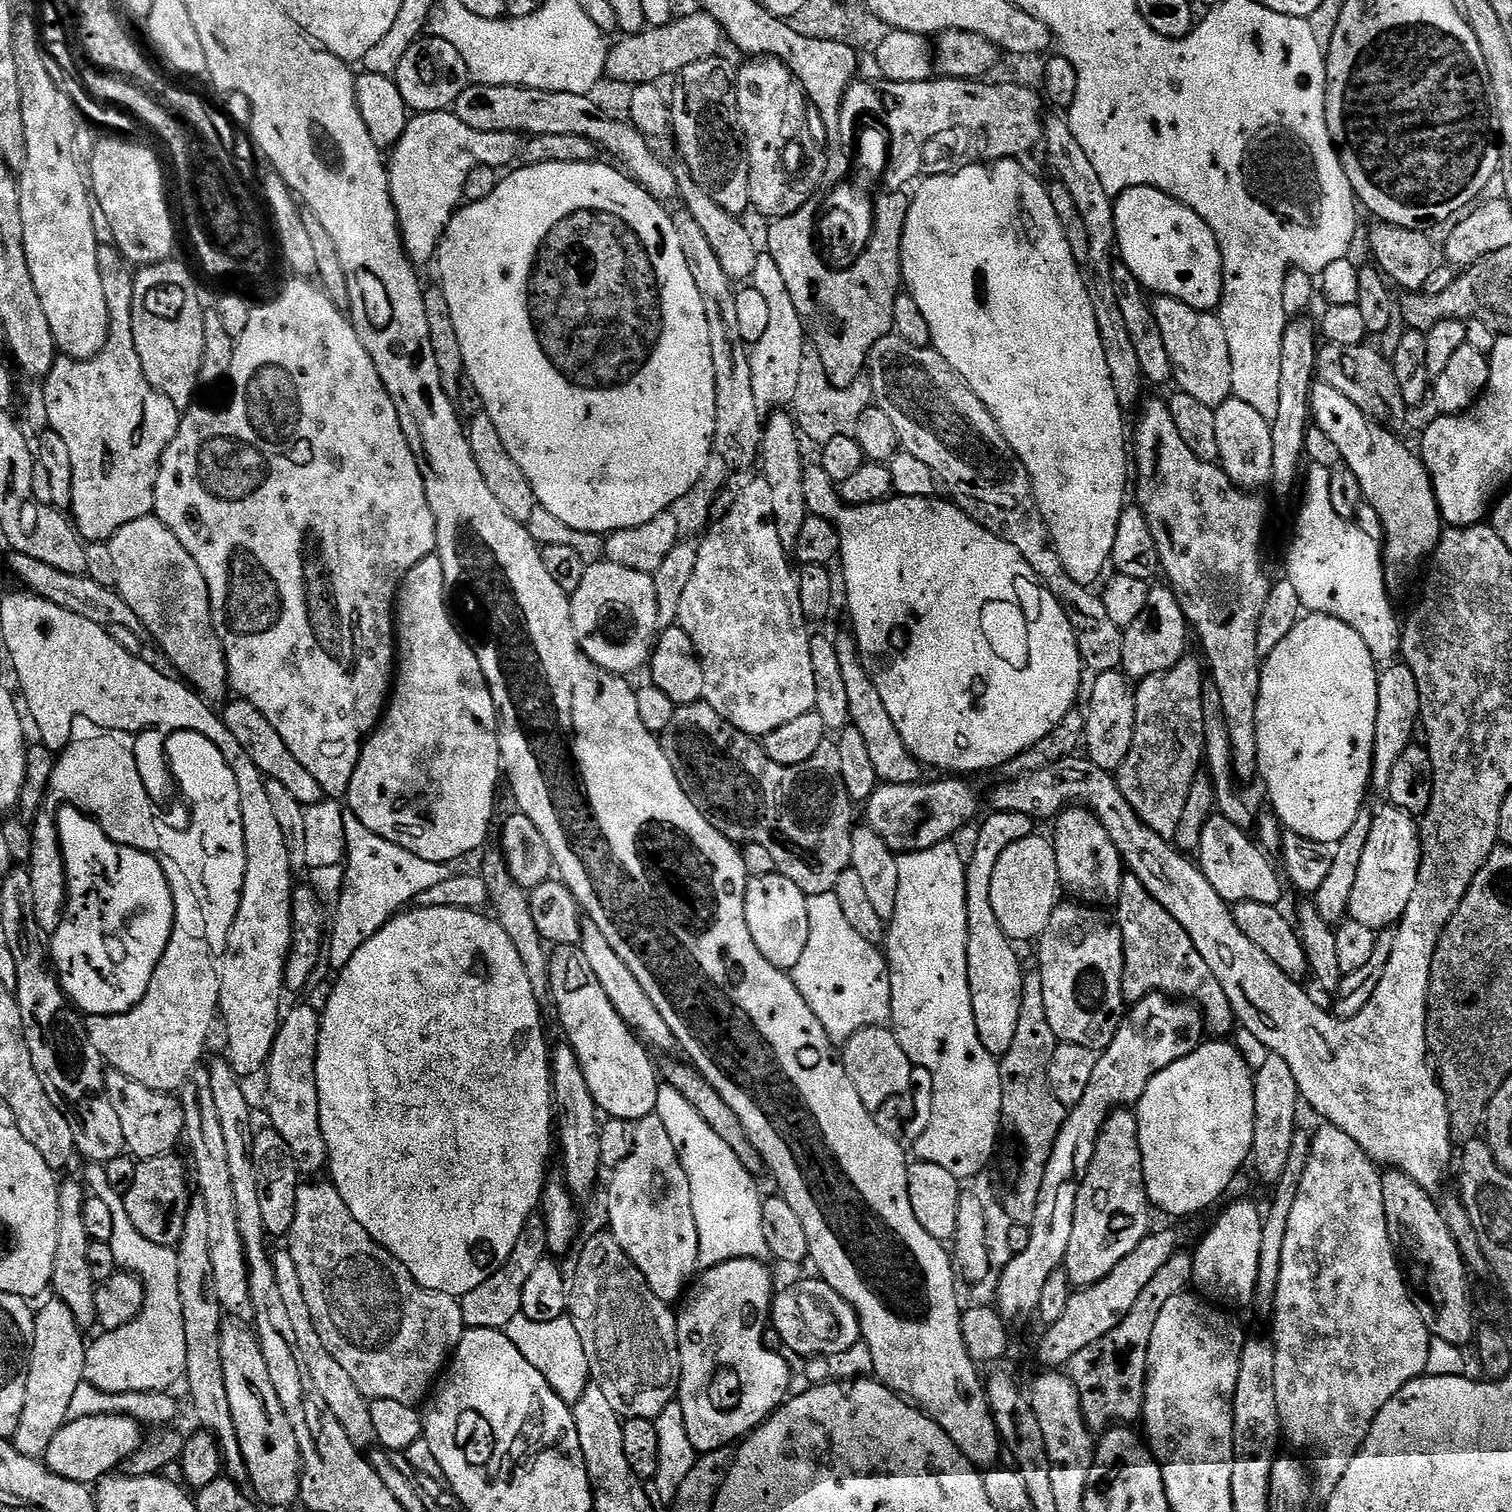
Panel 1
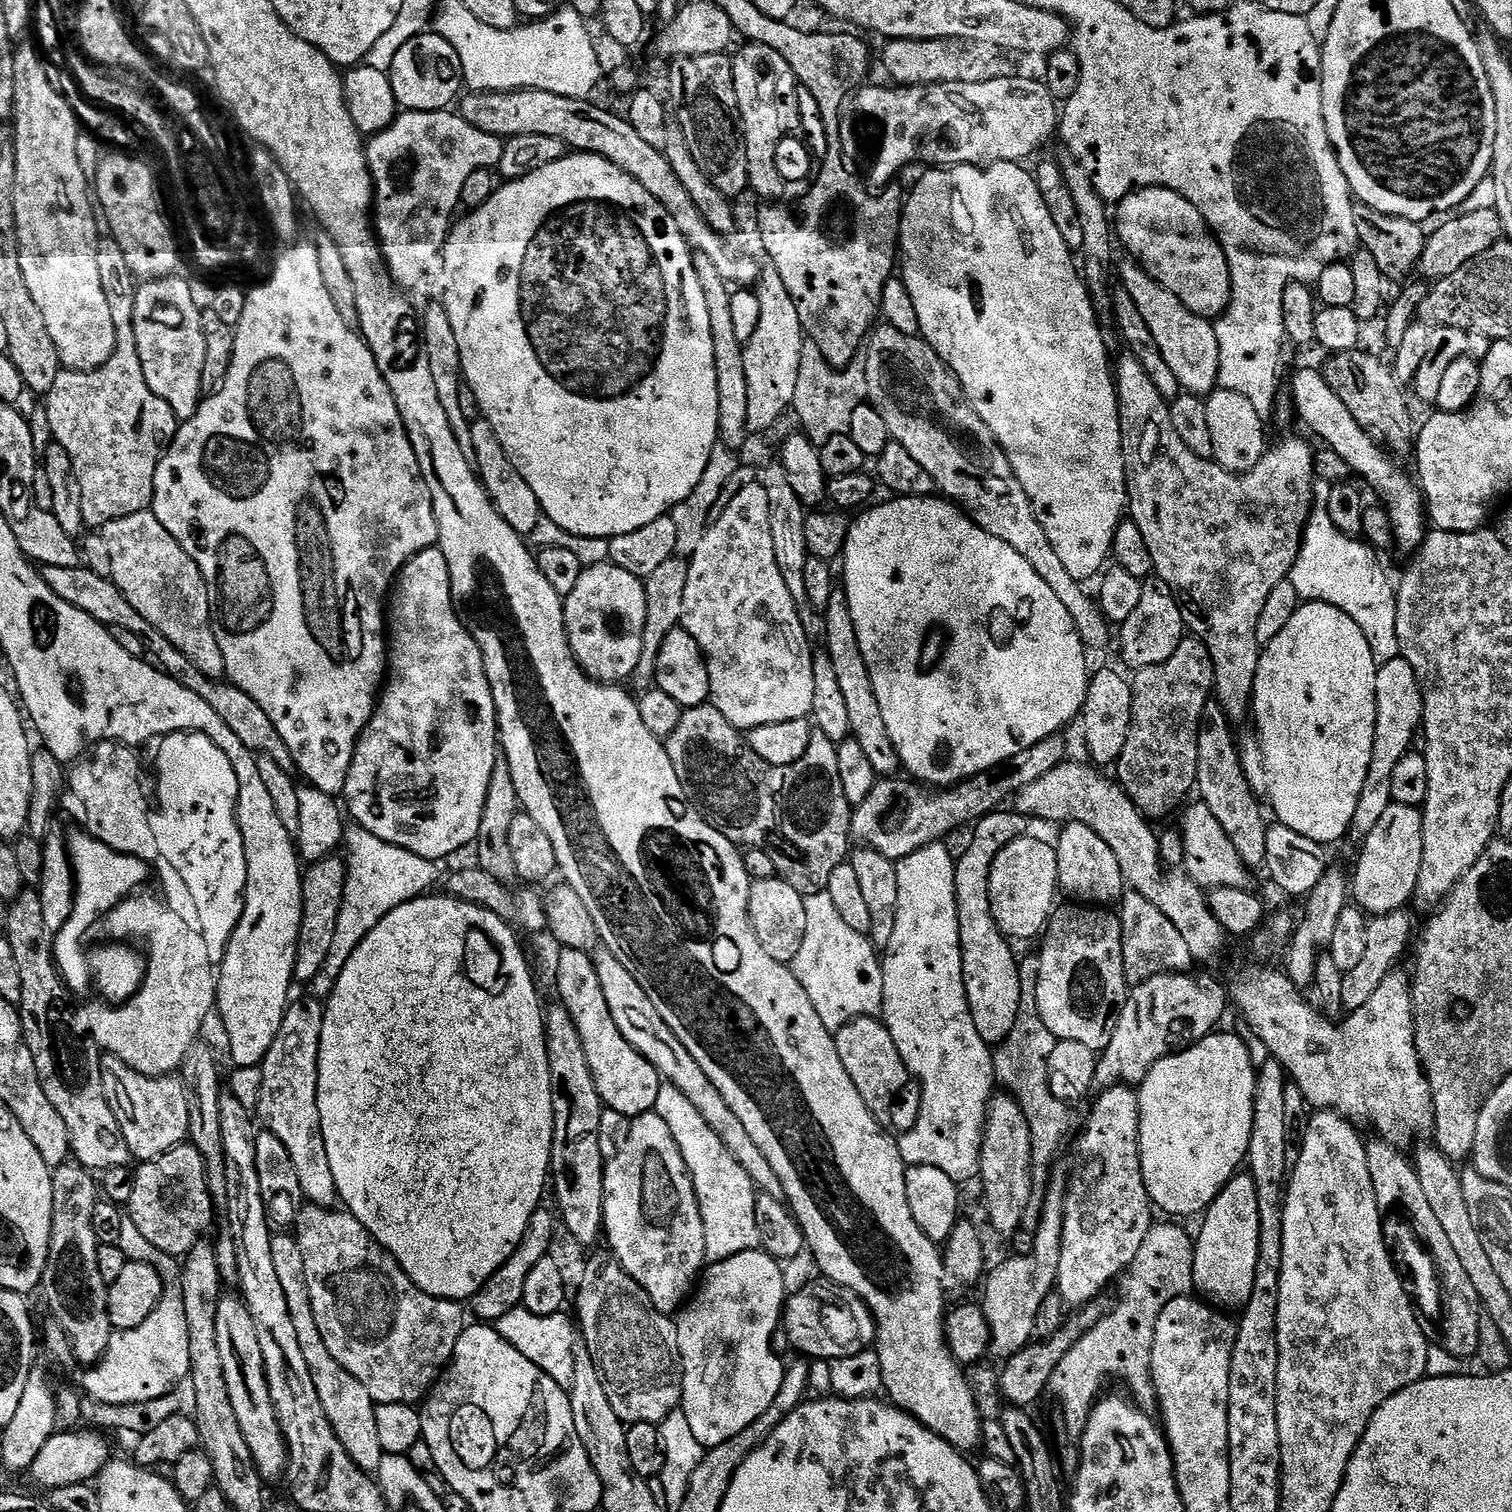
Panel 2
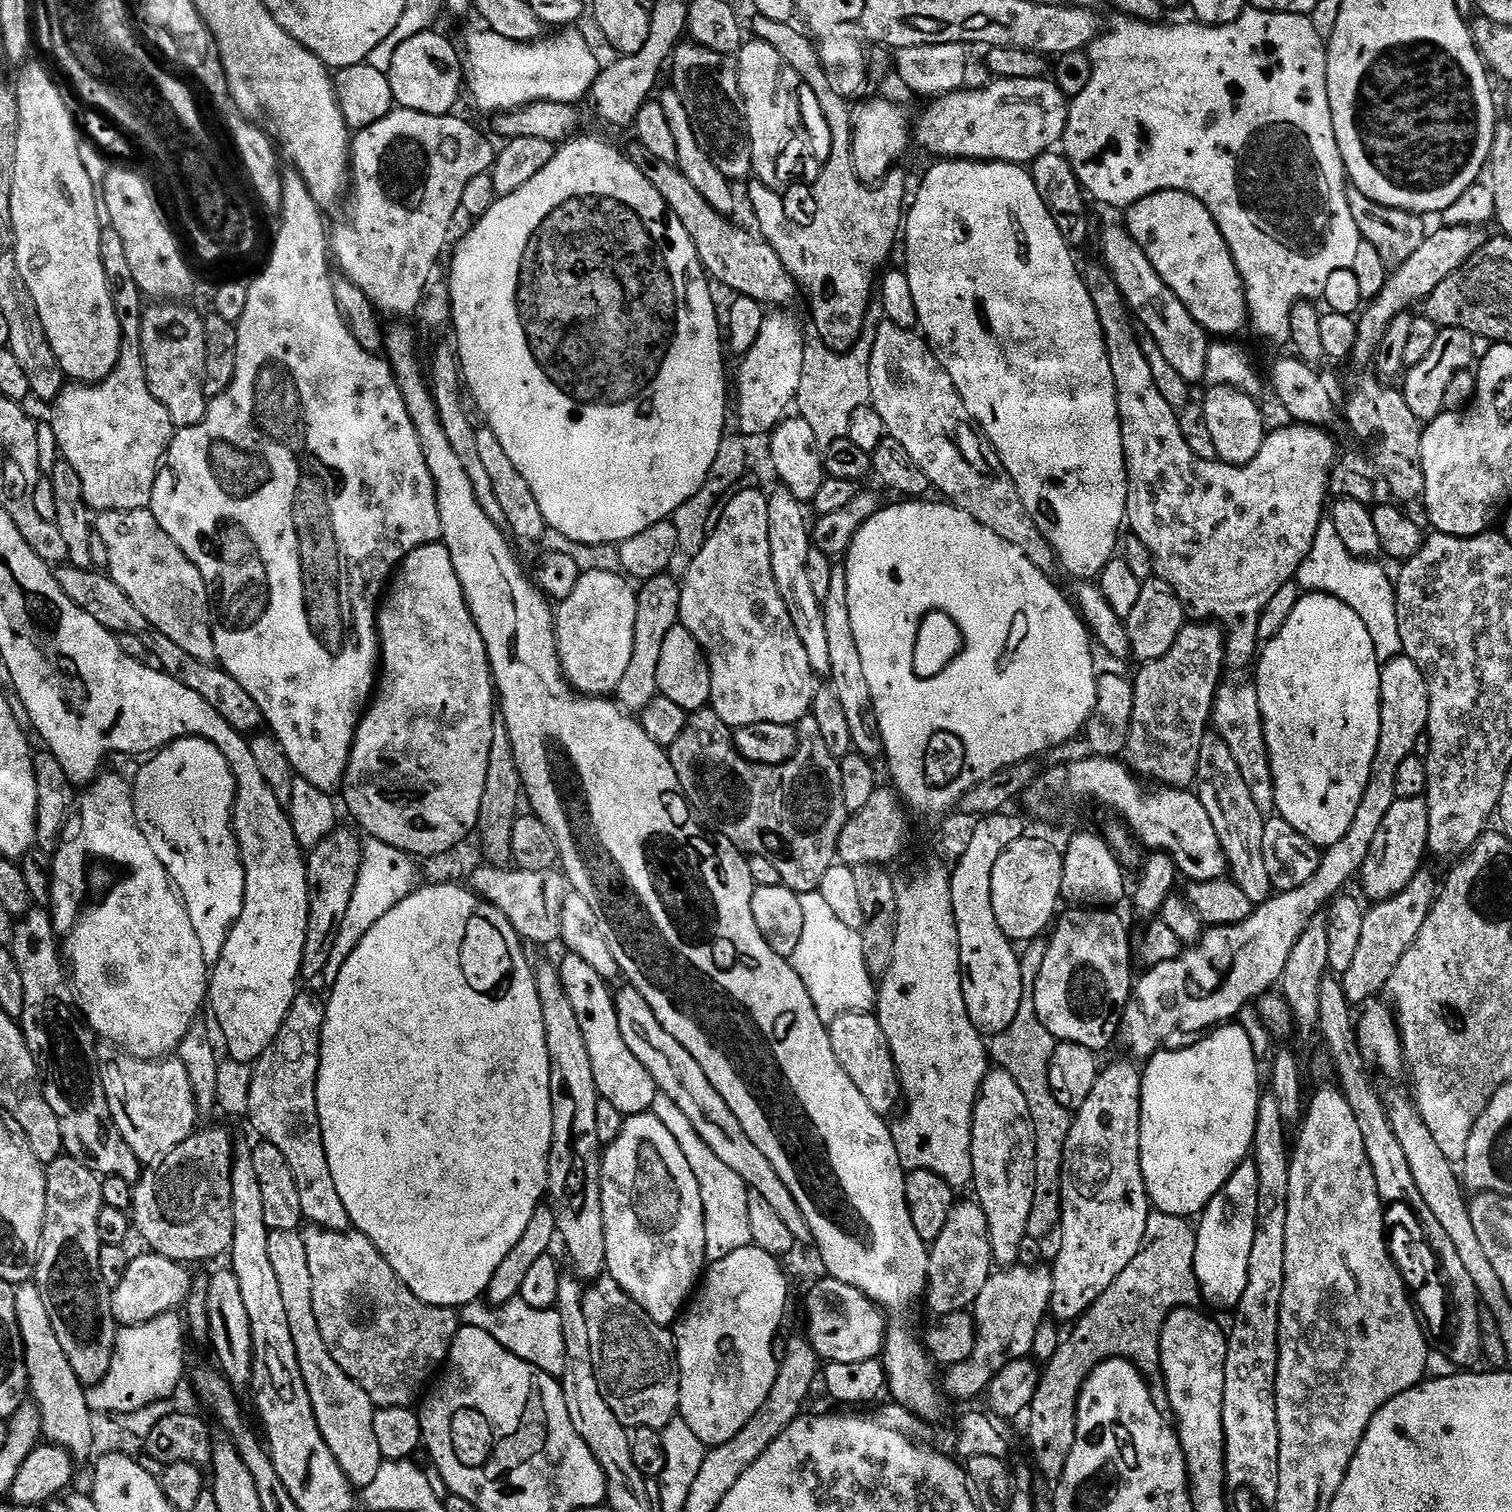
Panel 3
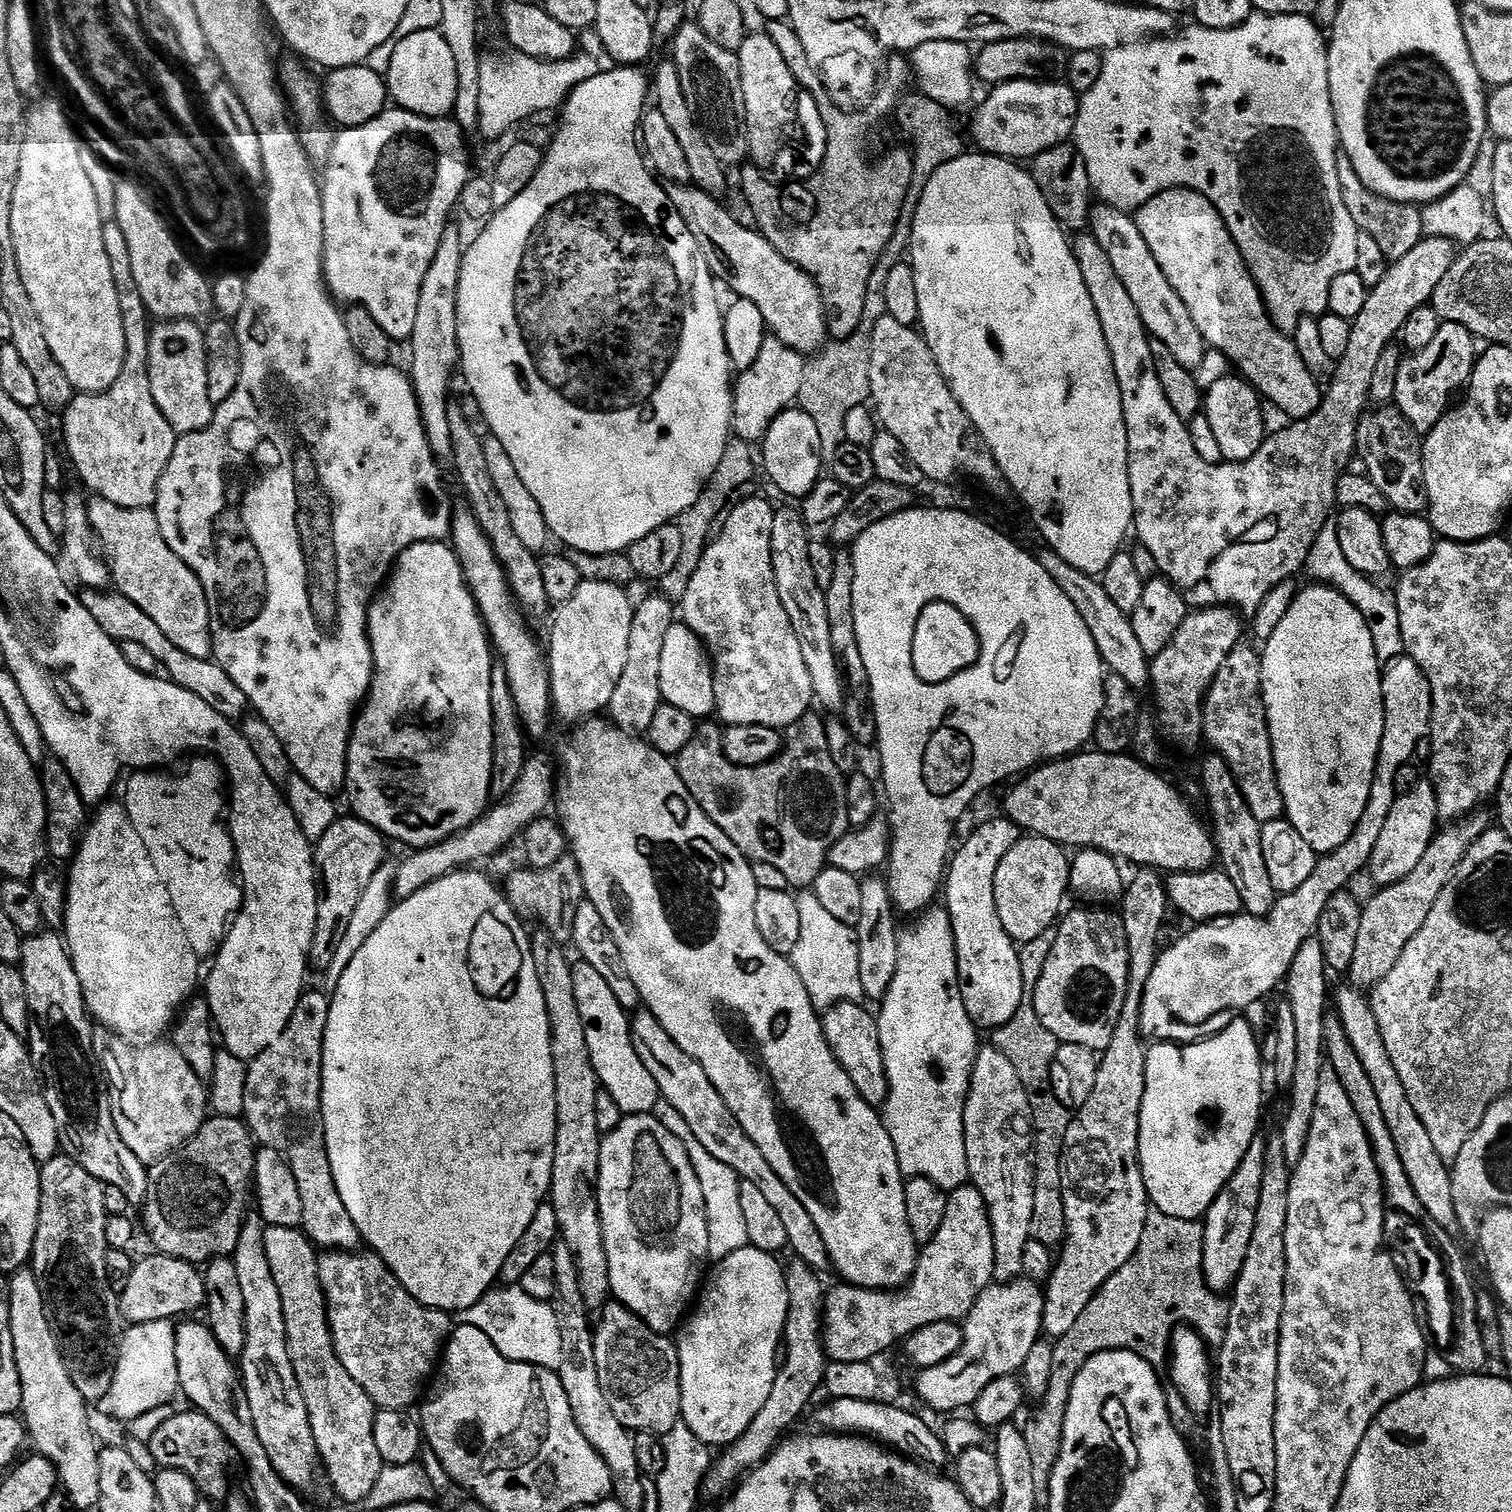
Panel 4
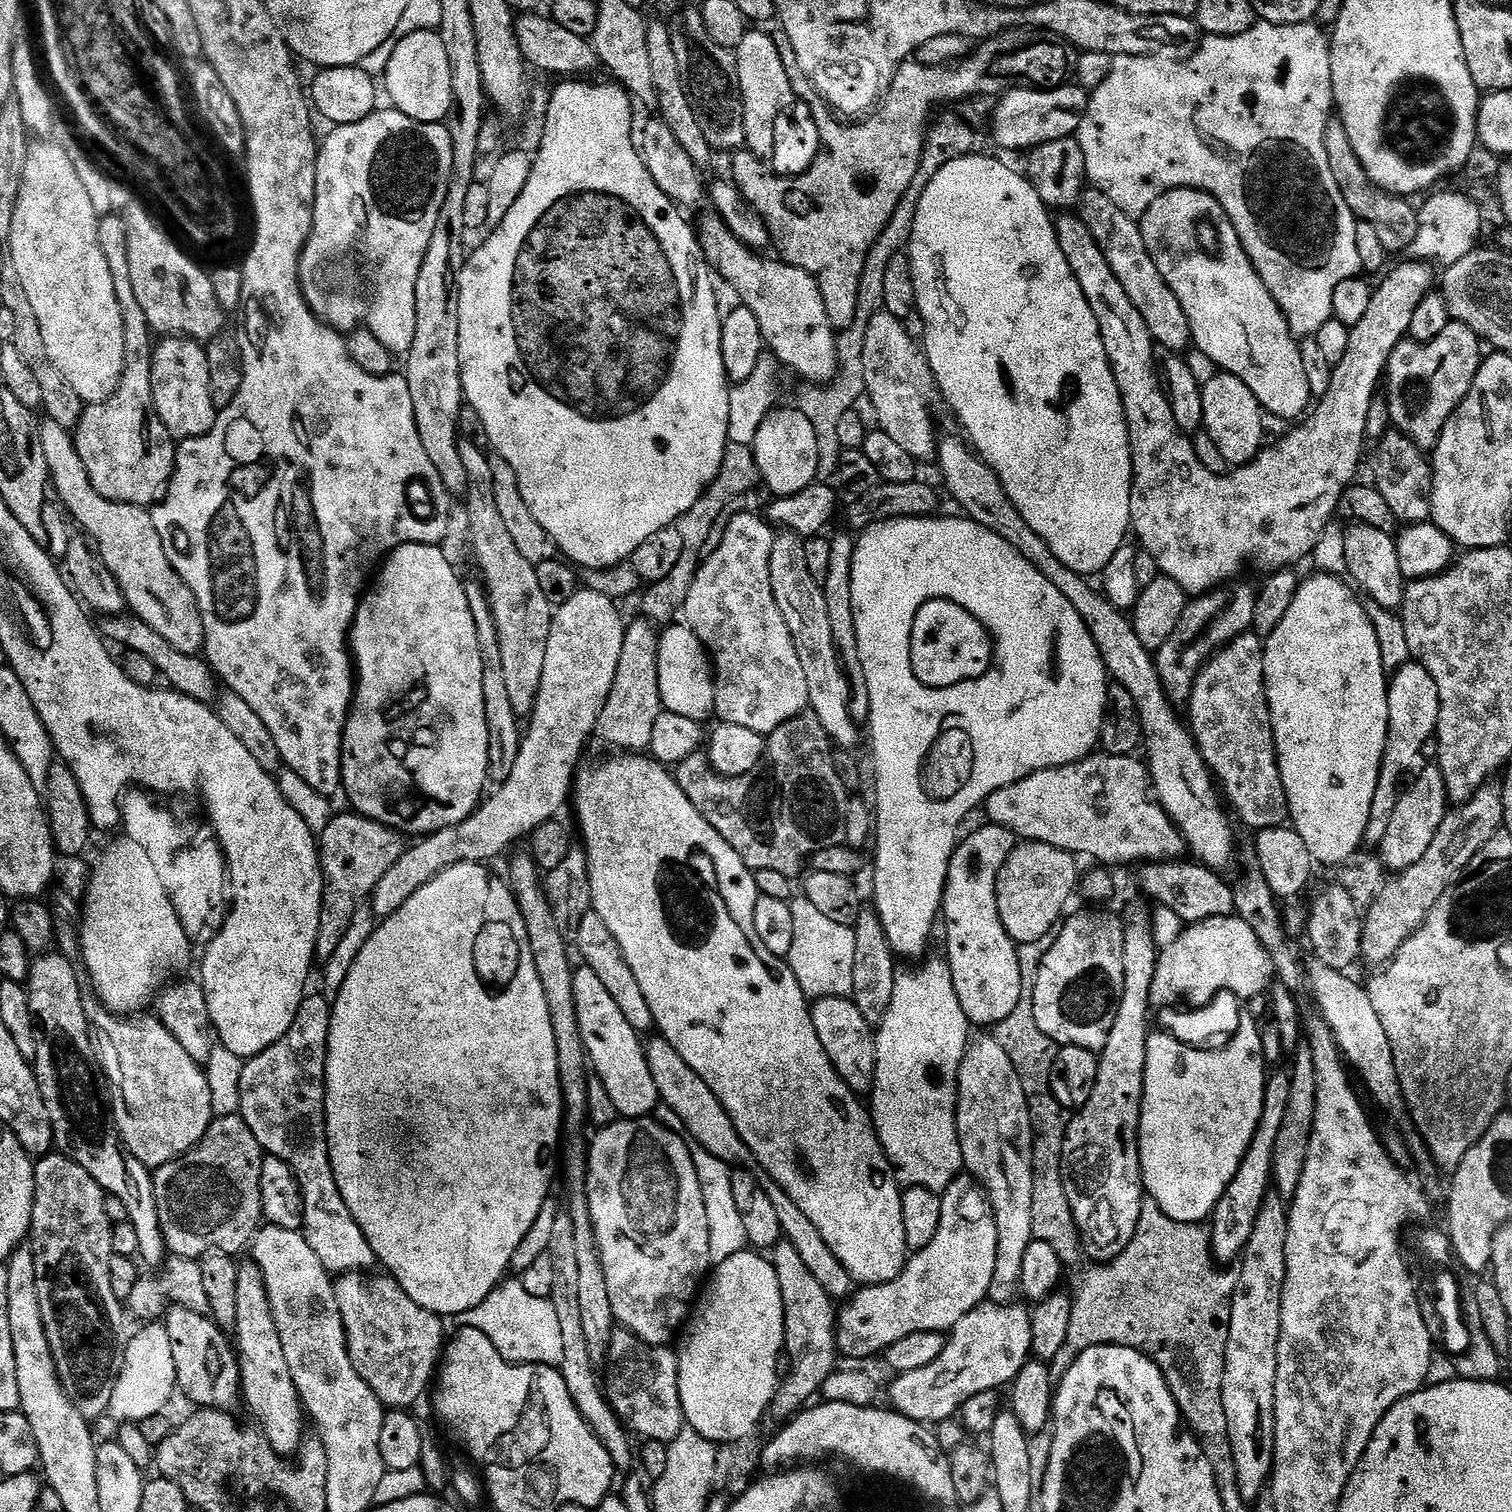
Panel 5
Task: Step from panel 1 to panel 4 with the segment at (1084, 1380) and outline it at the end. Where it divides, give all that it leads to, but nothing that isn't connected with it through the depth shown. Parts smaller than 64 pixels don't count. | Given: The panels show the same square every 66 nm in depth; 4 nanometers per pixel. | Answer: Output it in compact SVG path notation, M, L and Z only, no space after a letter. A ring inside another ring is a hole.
M1155 1210L1149 1211L1142 1230L1142 1242L1136 1253L1122 1266L1122 1270L1115 1272L1090 1298L1082 1314L1078 1314L1078 1322L1074 1322L1070 1334L1059 1337L1052 1344L1054 1366L1050 1369L1050 1384L1046 1386L1044 1399L1033 1407L1036 1409L1033 1410L1032 1417L1022 1424L1027 1449L1030 1450L1031 1469L1034 1470L1034 1487L1038 1500L1045 1499L1048 1495L1048 1479L1060 1453L1060 1435L1068 1391L1084 1363L1099 1352L1126 1350L1138 1354L1138 1358L1145 1360L1150 1367L1163 1369L1163 1364L1165 1367L1170 1360L1172 1334L1181 1326L1196 1329L1209 1345L1223 1344L1224 1329L1228 1327L1228 1305L1229 1301L1223 1295L1213 1292L1204 1280L1203 1223L1200 1220L1170 1218Z

